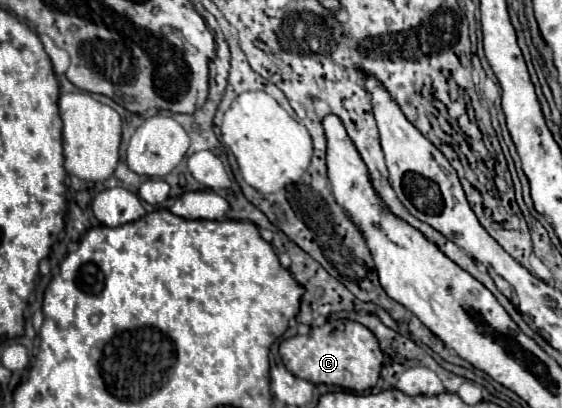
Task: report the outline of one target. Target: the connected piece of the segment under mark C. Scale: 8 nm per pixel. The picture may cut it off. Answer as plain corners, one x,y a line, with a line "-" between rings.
345,320
343,330
337,328
337,324
323,324
319,328
311,328
309,334
305,336
293,336
279,346
281,360
285,368
313,384
327,384
327,386
341,386
345,390
353,392
365,392
371,390
381,372
383,364
383,354
379,348
379,342
375,340
375,334
361,326
359,322

